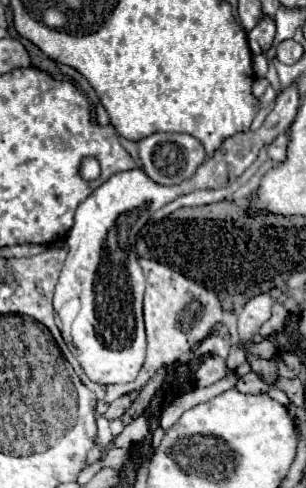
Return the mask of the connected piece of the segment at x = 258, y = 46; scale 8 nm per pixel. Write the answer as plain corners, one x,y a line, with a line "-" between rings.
268,16
254,30
248,32
248,44
254,54
256,52
266,54
268,48
272,46
272,40
274,40
274,20

